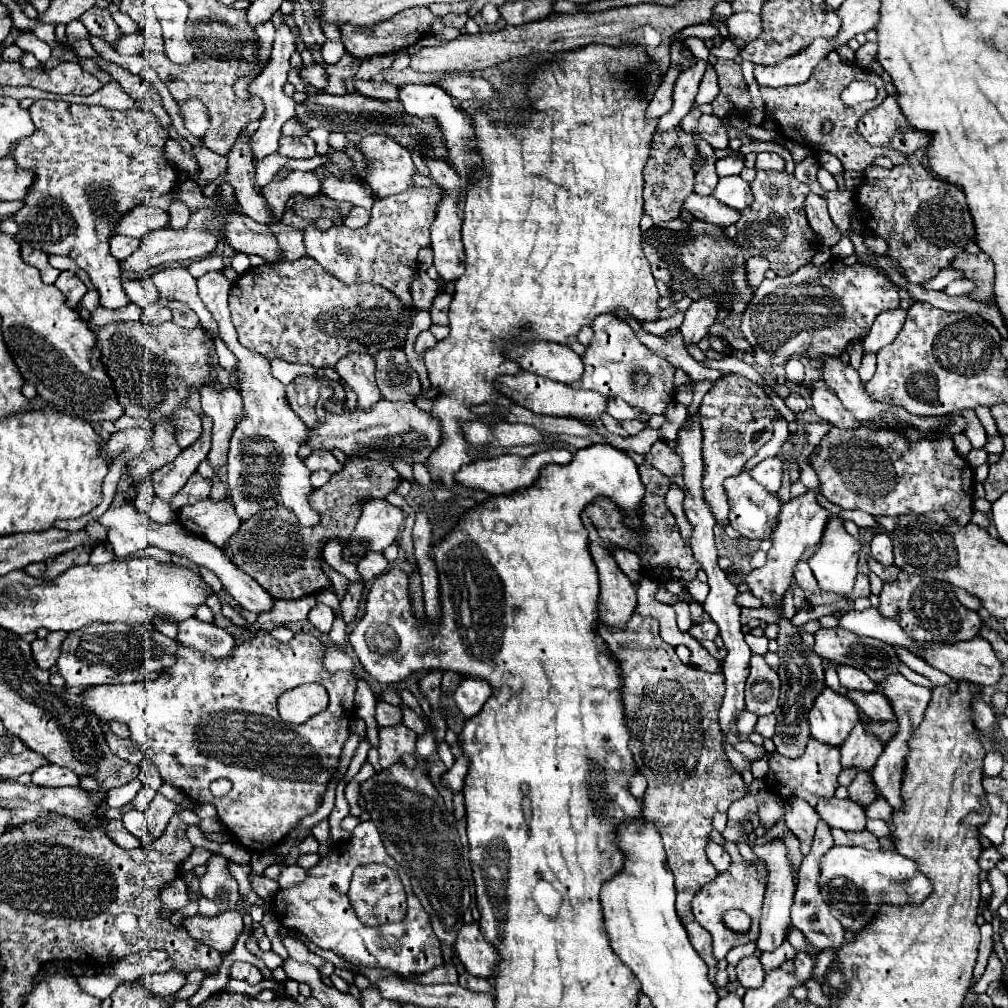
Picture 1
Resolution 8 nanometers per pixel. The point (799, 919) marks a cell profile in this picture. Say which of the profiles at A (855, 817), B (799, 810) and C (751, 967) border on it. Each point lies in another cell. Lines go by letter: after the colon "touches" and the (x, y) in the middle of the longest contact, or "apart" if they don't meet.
A: touches (825, 821)
B: touches (812, 839)
C: apart

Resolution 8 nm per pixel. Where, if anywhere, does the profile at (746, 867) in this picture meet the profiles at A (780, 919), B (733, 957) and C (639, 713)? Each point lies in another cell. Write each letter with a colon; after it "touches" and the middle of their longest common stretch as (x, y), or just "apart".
A: touches (764, 896)
B: touches (738, 945)
C: touches (699, 922)

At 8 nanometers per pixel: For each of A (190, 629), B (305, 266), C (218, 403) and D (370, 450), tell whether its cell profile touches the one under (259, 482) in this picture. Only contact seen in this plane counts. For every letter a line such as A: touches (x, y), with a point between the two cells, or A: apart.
A: apart
B: touches (236, 331)
C: touches (229, 444)
D: touches (305, 436)

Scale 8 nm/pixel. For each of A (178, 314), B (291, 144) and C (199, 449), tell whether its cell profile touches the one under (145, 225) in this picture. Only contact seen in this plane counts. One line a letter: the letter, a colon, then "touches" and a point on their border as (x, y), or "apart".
A: apart
B: apart
C: apart

